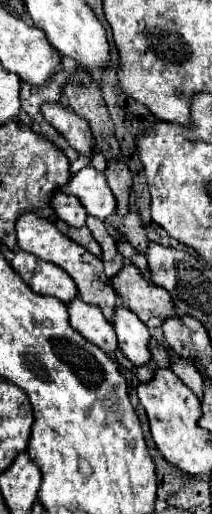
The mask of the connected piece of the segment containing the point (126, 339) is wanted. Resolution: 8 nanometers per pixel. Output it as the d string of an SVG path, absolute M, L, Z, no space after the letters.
M118 306L114 310L112 324L114 324L114 330L118 334L120 350L124 352L124 356L134 366L146 364L146 360L150 360L150 350L148 350L150 330L138 320L138 316L134 312L130 312L124 306Z

